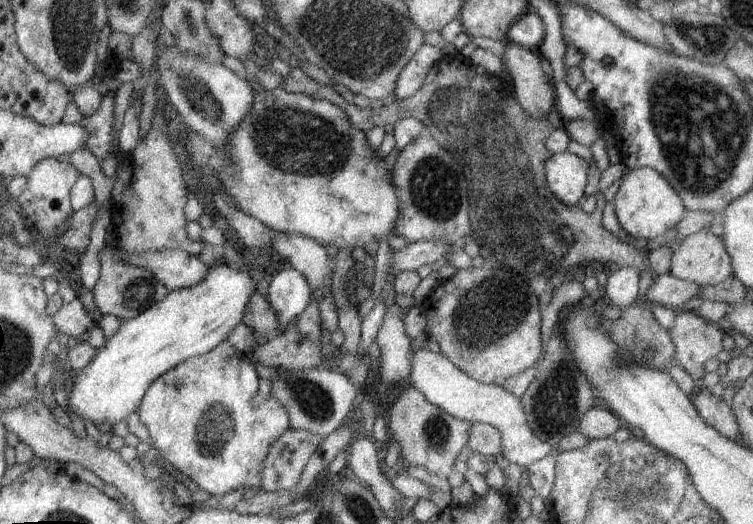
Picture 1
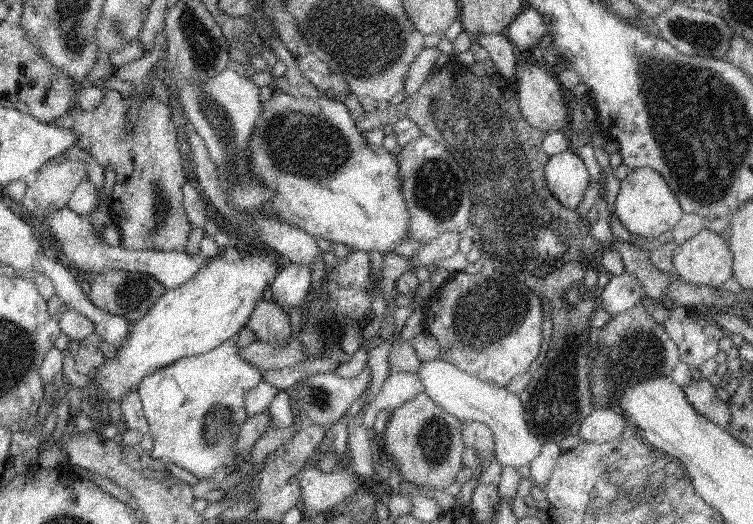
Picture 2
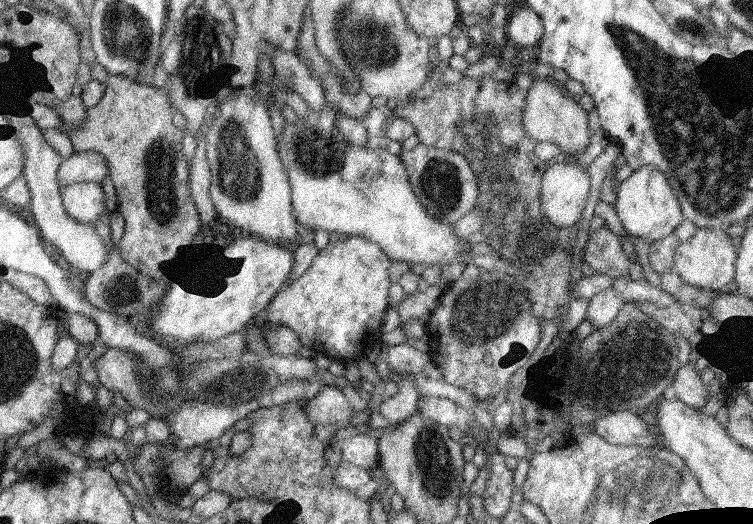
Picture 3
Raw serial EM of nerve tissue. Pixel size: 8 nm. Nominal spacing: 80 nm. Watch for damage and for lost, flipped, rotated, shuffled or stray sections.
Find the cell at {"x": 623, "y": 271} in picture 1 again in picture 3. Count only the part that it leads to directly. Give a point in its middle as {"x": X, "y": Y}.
{"x": 600, "y": 309}

